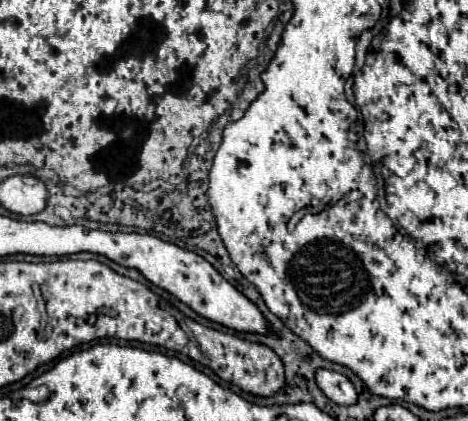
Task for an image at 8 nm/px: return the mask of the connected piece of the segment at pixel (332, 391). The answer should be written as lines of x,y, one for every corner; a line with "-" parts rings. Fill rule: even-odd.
317,369
315,381
317,381
317,387
327,395
327,399
331,399
337,405
353,405
357,401
357,391
353,383
337,371

